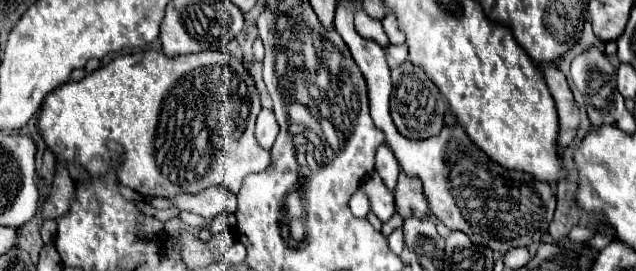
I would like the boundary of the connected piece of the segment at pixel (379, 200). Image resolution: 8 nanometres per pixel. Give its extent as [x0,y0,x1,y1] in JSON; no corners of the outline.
[362,173,394,221]

